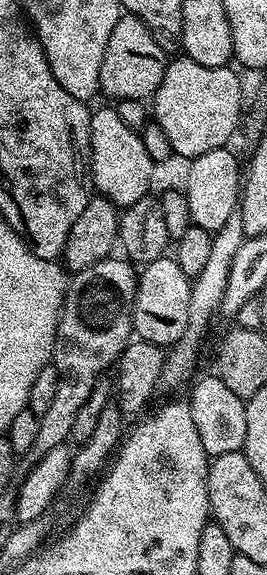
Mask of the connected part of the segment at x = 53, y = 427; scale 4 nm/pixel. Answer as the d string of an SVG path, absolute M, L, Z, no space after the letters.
M116 258L103 259L71 276L52 346L52 363L57 373L54 401L50 409L40 415L38 441L34 441L22 457L25 464L42 461L50 449L63 447L71 440L78 412L102 382L103 375L100 374L113 370L120 354L133 338L132 310L138 271L127 258Z

